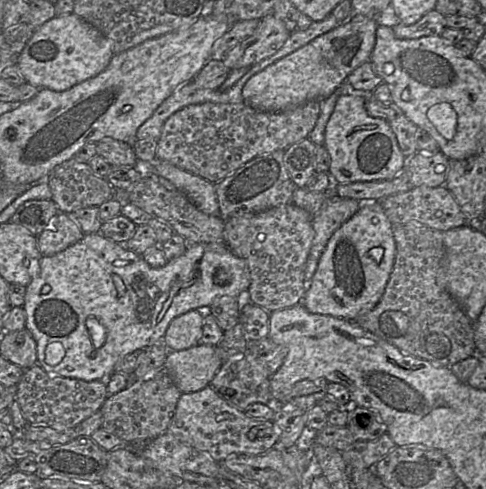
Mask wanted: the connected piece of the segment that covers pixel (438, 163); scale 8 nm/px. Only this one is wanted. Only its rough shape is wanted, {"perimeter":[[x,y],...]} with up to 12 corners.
{"perimeter":[[416,152],[405,165],[413,187],[445,184],[449,158]]}

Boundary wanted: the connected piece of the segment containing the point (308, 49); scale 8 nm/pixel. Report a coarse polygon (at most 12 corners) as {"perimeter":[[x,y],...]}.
{"perimeter":[[385,17],[346,22],[270,64],[244,102],[279,112],[330,96],[370,60]]}

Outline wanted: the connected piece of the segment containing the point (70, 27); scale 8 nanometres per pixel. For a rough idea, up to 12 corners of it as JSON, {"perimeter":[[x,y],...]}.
{"perimeter":[[73,12],[35,29],[25,81],[65,91],[104,71],[111,41]]}

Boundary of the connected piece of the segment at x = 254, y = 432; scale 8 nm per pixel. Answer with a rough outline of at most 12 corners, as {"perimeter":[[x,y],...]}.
{"perimeter":[[210,385],[181,393],[167,432],[217,461],[262,454],[273,420]]}

